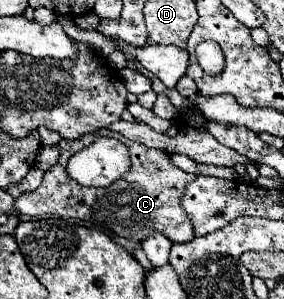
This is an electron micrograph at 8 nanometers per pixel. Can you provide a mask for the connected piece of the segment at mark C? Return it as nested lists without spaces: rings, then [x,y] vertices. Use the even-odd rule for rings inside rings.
[[[100,129],[100,131],[94,131],[94,133],[88,133],[84,135],[82,139],[76,139],[76,141],[66,141],[62,139],[60,141],[60,159],[56,163],[56,167],[52,167],[46,175],[44,175],[44,181],[42,185],[32,191],[32,193],[26,193],[22,197],[16,199],[16,209],[26,213],[26,215],[32,215],[32,217],[44,217],[52,216],[62,219],[79,219],[80,221],[88,221],[88,223],[98,223],[100,227],[106,227],[106,229],[112,229],[116,235],[124,237],[124,239],[130,239],[134,243],[142,243],[146,237],[154,235],[154,233],[162,233],[164,237],[168,237],[172,243],[186,243],[191,241],[195,235],[193,225],[180,204],[180,197],[184,194],[186,183],[194,181],[196,175],[194,173],[186,173],[182,169],[178,169],[172,161],[170,161],[170,155],[164,151],[164,149],[148,149],[144,147],[142,143],[136,143],[136,141],[126,141],[122,137],[118,137],[114,131],[108,131],[108,129]],[[98,137],[116,137],[120,141],[124,141],[124,145],[128,147],[130,151],[130,157],[132,157],[132,167],[126,175],[122,175],[122,179],[116,179],[110,187],[84,187],[80,183],[76,183],[64,169],[66,169],[66,163],[68,163],[68,157],[72,155],[72,149],[84,149],[88,147],[94,139]]]

